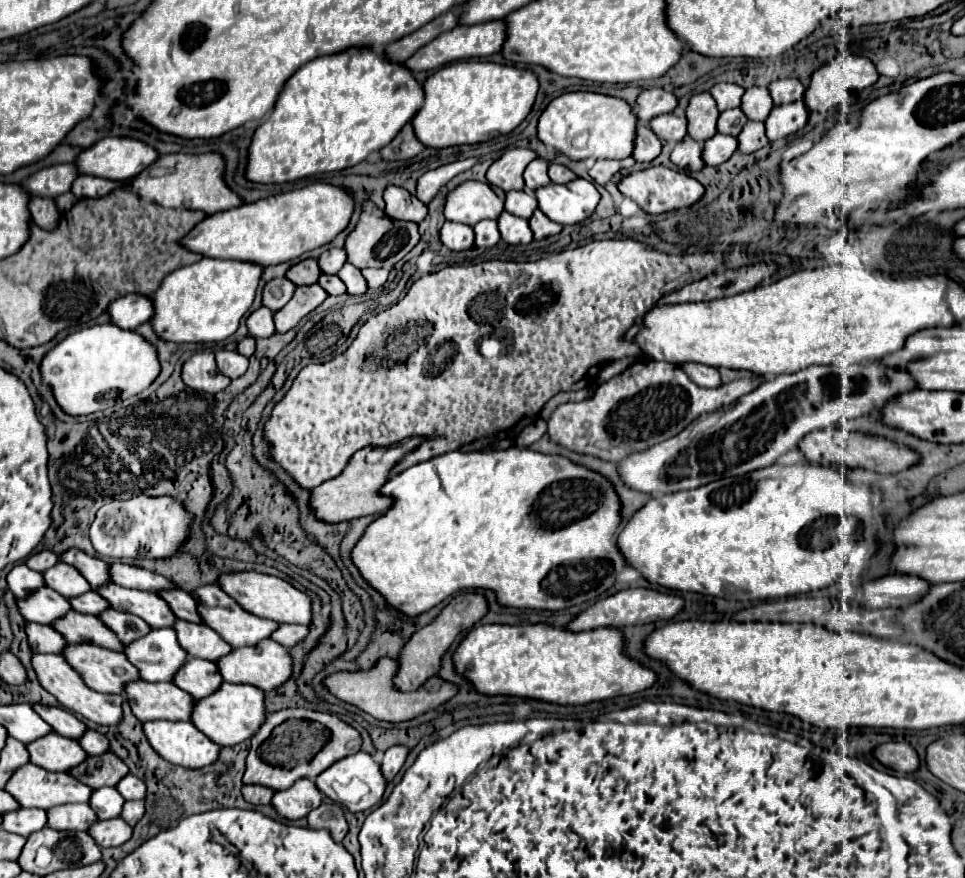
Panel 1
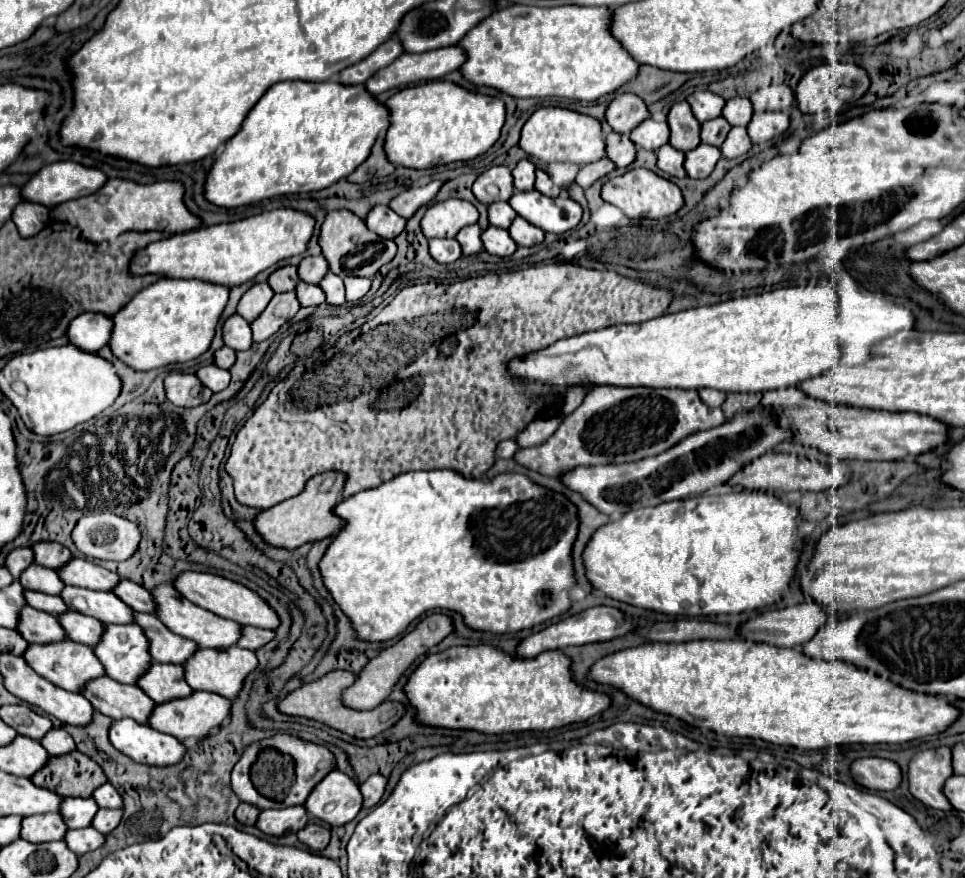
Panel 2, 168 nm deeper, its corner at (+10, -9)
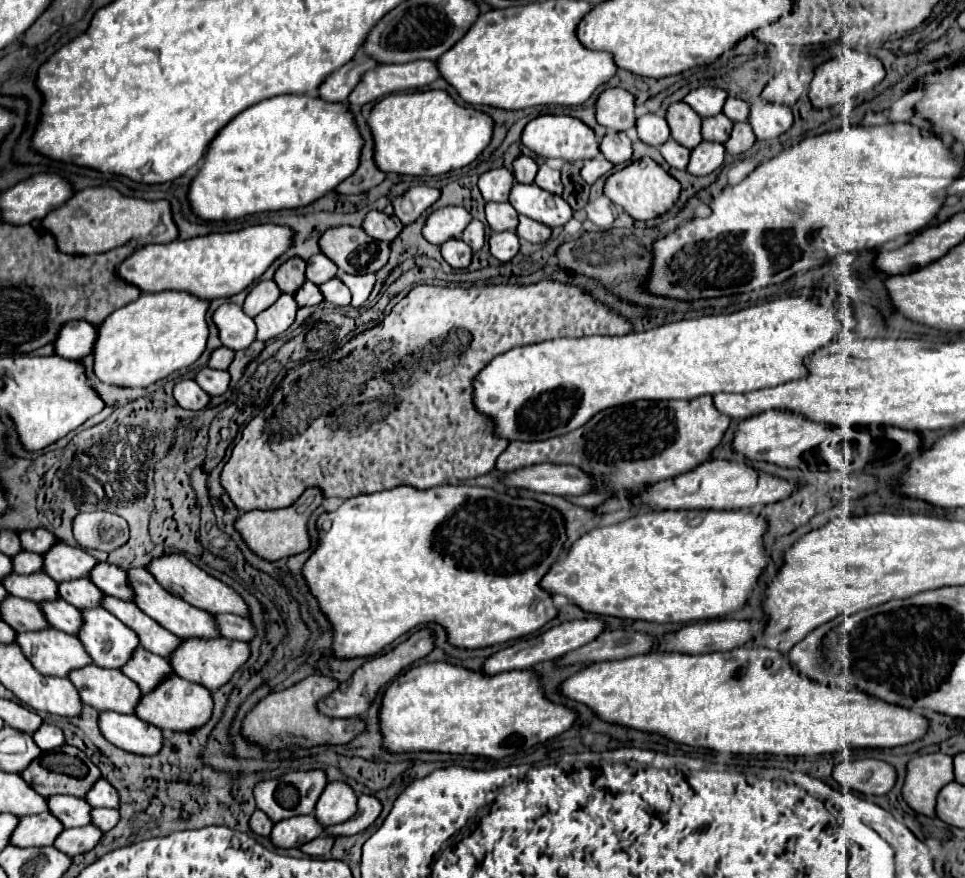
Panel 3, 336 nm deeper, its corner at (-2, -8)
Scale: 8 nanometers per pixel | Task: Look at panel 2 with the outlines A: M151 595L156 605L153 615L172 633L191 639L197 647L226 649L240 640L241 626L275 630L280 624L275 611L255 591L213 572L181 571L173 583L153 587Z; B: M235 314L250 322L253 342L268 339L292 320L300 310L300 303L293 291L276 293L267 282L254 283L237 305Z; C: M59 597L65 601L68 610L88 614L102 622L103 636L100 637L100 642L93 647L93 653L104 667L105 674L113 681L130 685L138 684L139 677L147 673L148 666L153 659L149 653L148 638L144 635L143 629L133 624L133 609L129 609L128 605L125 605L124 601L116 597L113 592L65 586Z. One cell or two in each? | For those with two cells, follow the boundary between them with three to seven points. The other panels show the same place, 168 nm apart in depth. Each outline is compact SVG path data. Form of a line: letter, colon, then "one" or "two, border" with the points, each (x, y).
A: two, border (170, 584), (189, 601), (224, 618), (233, 620), (240, 626)
B: two, border (274, 294), (263, 310), (250, 322)
C: two, border (103, 624), (118, 623), (132, 624)

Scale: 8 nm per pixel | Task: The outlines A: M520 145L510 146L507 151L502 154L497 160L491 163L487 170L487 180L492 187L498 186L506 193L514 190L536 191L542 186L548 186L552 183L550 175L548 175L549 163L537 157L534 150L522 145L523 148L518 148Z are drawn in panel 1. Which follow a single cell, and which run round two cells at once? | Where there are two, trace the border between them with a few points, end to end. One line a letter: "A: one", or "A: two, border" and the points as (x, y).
A: two, border (536, 156), (523, 171), (522, 177), (525, 188)

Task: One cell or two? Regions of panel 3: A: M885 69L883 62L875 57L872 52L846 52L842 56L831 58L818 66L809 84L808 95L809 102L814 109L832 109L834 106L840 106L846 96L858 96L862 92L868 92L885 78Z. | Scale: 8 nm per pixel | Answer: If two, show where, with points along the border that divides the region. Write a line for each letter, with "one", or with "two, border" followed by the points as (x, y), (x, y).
A: one

